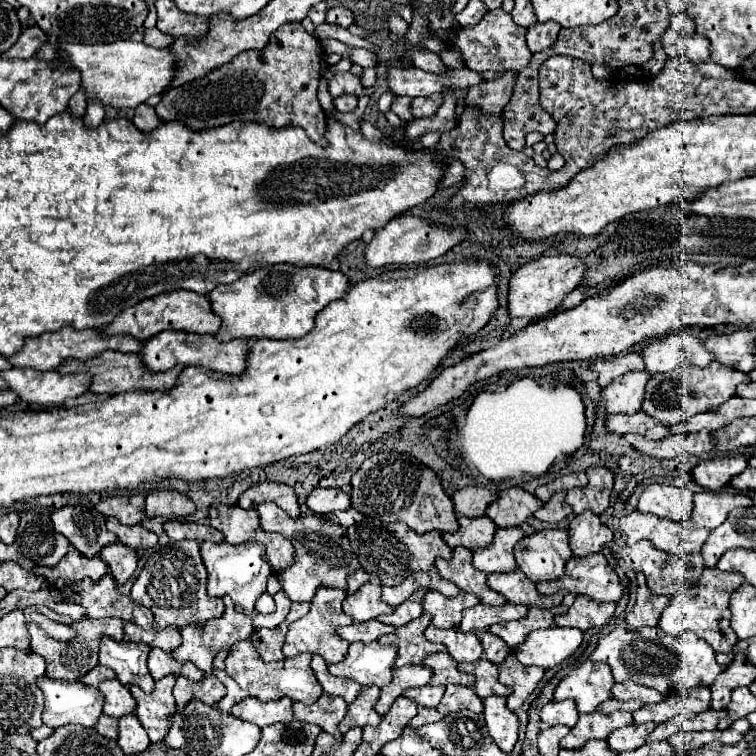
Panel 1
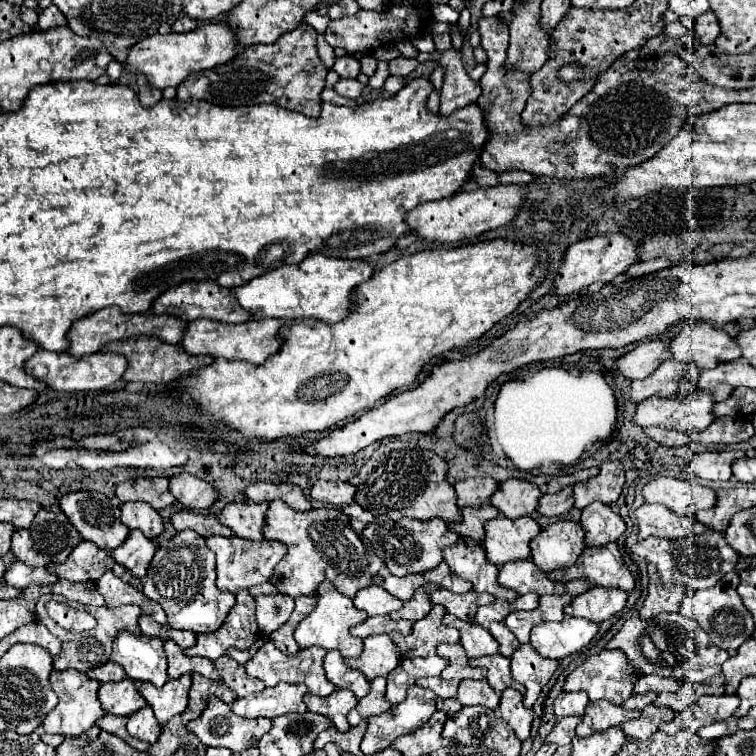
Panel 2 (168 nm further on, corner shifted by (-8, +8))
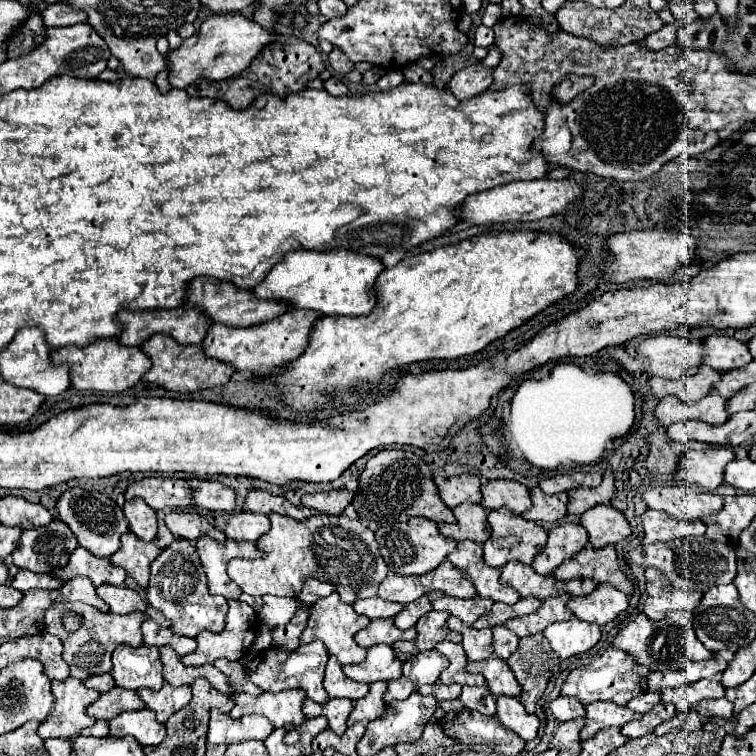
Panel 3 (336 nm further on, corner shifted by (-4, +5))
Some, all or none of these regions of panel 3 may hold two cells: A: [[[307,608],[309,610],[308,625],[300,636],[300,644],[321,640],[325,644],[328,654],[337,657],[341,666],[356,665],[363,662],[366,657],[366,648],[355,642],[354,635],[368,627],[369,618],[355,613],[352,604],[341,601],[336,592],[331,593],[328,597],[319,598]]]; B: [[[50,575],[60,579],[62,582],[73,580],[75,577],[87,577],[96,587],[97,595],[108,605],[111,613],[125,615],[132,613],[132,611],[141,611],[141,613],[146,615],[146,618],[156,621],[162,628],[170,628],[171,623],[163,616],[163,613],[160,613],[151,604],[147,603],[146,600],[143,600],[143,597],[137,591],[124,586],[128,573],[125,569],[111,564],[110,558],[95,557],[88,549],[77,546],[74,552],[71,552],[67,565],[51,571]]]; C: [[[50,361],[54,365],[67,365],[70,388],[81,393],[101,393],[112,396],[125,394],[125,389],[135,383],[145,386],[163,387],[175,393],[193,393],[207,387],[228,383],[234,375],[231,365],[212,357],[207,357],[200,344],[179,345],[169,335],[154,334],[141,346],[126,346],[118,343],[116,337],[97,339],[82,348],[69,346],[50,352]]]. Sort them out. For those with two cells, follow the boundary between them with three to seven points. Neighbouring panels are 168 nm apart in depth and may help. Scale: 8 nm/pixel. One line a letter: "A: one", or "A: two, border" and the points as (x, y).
A: one
B: two, border (123, 586), (105, 582), (96, 588)
C: two, border (140, 346), (150, 361), (150, 366), (140, 377), (140, 382)

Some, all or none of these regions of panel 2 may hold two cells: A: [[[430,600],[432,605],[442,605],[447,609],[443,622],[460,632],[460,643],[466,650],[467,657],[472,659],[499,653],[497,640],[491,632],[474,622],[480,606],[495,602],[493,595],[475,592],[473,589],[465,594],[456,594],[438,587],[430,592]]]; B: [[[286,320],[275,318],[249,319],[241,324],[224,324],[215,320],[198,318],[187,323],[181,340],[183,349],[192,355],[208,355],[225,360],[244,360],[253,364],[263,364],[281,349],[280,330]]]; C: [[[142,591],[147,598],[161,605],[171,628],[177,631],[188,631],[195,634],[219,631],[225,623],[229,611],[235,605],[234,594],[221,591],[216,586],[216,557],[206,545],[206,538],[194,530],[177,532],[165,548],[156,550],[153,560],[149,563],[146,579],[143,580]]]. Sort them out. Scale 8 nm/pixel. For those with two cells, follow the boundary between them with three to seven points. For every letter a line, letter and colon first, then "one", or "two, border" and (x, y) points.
A: two, border (447, 613), (450, 612), (463, 620), (473, 621)
B: one
C: one

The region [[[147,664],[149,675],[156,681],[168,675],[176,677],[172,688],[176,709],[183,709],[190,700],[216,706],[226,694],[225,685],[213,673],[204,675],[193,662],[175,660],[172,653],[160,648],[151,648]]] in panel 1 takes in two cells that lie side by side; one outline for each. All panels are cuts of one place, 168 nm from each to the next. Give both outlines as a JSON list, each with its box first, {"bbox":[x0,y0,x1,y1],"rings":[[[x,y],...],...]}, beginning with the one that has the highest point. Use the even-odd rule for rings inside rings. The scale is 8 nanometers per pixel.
[{"bbox":[147,648,204,681],"rings":[[[151,648],[147,664],[149,675],[156,681],[168,675],[185,676],[193,681],[204,678],[204,672],[199,670],[193,662],[175,660],[172,653],[164,652],[160,648]]]},{"bbox":[172,675,226,709],"rings":[[[204,675],[204,678],[193,681],[185,676],[176,677],[172,693],[176,702],[176,709],[183,709],[190,700],[201,700],[204,704],[216,706],[217,702],[226,694],[223,683],[213,675]]]}]

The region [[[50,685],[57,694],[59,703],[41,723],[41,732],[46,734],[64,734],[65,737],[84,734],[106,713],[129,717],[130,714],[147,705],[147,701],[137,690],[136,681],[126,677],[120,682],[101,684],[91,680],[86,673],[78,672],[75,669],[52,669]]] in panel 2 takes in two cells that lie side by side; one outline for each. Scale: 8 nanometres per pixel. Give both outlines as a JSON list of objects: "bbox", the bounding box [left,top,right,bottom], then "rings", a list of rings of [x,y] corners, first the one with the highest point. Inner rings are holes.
[{"bbox":[41,669,106,737],"rings":[[[52,669],[50,685],[57,694],[59,703],[45,716],[41,723],[41,732],[51,735],[64,734],[65,737],[77,736],[86,733],[106,714],[105,710],[100,706],[98,697],[101,683],[91,680],[86,673],[78,672],[75,669]]]},{"bbox":[98,677,147,717],"rings":[[[126,677],[120,682],[101,684],[98,697],[100,706],[106,713],[122,717],[129,717],[147,705],[137,690],[136,681]]]}]

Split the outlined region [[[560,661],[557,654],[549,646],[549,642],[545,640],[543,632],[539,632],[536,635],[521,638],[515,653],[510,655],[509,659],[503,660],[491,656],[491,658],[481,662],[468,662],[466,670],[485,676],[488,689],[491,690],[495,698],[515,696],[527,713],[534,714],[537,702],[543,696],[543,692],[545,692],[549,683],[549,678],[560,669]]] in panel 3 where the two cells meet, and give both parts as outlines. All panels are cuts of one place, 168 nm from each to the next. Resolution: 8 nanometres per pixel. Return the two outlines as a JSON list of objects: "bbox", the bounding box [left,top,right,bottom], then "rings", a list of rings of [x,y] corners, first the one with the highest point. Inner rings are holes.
[{"bbox":[506,632,560,713],"rings":[[[543,632],[521,638],[515,653],[506,660],[522,689],[518,699],[527,713],[535,713],[549,678],[560,669],[560,661]]]},{"bbox":[466,656,521,698],"rings":[[[496,656],[484,661],[468,662],[466,670],[471,673],[481,673],[485,676],[488,689],[491,690],[495,698],[501,696],[519,697],[521,687],[515,678],[515,674],[511,672],[509,664],[506,660]]]}]

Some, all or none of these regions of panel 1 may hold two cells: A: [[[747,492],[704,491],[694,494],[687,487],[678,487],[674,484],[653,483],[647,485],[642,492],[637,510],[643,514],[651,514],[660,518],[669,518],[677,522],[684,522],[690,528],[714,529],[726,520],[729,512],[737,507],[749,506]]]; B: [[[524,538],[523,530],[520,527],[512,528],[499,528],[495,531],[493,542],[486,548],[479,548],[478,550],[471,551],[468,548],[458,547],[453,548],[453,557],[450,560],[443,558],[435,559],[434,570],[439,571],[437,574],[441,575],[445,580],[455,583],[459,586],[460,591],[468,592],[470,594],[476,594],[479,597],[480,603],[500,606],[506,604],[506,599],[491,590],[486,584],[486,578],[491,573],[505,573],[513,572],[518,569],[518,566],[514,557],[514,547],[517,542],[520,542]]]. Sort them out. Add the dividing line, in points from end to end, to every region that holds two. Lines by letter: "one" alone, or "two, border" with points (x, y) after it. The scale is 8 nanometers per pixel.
A: two, border (694, 494), (692, 496), (692, 509), (686, 522)
B: two, border (472, 551), (472, 564), (487, 575)

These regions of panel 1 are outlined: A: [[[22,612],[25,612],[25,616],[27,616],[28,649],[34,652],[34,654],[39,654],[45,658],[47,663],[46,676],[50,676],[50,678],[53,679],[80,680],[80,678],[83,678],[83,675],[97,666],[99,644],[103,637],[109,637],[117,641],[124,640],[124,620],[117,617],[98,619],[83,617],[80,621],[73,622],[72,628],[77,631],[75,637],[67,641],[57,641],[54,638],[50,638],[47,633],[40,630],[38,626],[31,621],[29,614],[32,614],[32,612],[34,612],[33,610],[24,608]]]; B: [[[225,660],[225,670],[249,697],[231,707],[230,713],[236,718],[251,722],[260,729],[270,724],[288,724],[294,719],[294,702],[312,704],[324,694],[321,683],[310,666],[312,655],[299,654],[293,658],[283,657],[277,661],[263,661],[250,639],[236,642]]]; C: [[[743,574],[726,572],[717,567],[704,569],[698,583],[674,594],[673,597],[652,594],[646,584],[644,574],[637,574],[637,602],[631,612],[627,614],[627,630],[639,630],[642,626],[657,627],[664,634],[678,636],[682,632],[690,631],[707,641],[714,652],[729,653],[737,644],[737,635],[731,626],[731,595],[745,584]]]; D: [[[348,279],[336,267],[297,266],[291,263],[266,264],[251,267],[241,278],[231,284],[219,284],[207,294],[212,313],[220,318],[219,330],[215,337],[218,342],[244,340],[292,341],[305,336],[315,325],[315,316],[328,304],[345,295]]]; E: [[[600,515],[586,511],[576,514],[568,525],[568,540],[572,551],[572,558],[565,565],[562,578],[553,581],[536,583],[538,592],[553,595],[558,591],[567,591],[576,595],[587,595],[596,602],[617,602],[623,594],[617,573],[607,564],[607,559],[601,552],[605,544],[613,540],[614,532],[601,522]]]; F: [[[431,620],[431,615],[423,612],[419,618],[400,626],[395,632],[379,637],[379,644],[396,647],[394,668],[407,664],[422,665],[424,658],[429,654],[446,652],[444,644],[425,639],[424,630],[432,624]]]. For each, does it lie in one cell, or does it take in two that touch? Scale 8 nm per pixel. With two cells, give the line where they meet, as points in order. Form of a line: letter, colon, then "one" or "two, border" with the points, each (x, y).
A: one
B: two, border (249, 697), (255, 697), (261, 701), (278, 697), (289, 697), (294, 701)
C: two, border (670, 597), (658, 617), (657, 626)
D: one
E: two, border (600, 551), (582, 557), (572, 557)
F: one

